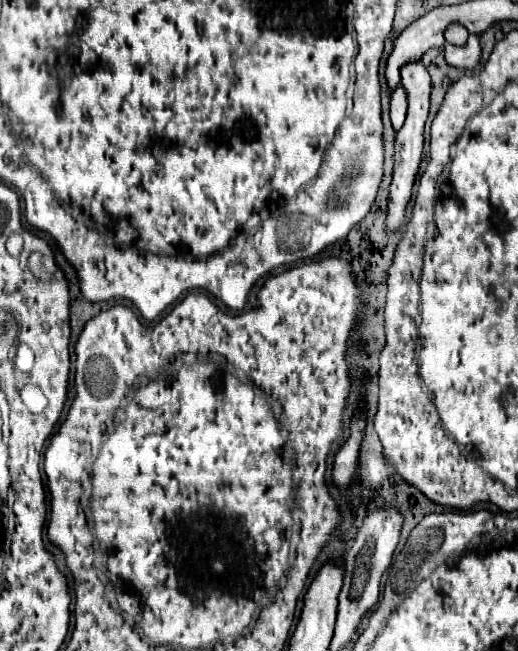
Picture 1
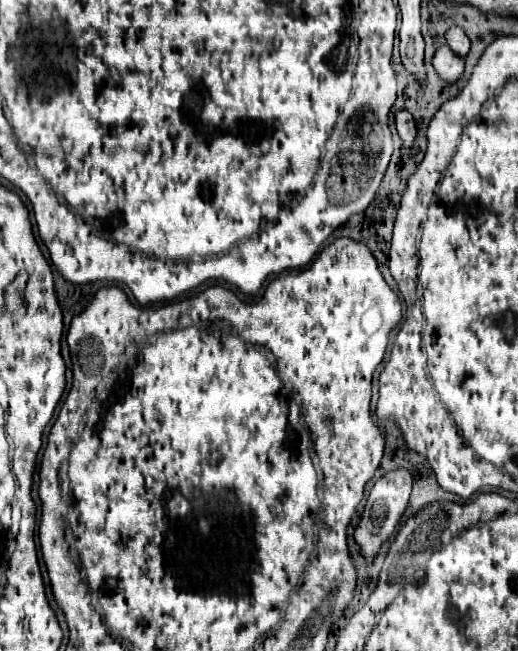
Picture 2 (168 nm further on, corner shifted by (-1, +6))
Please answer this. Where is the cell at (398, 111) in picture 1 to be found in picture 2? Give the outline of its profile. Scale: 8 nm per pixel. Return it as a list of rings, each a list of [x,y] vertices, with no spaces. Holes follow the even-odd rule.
[[[398,112],[396,114],[396,128],[398,128],[398,134],[402,138],[402,144],[406,148],[412,148],[414,140],[416,140],[416,124],[414,124],[414,118],[412,114],[408,112]]]

